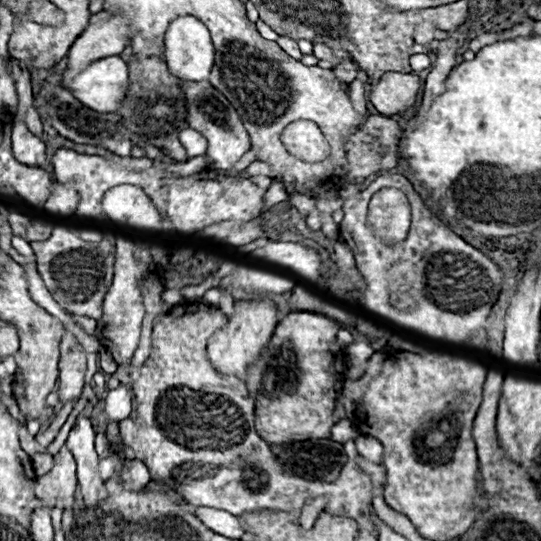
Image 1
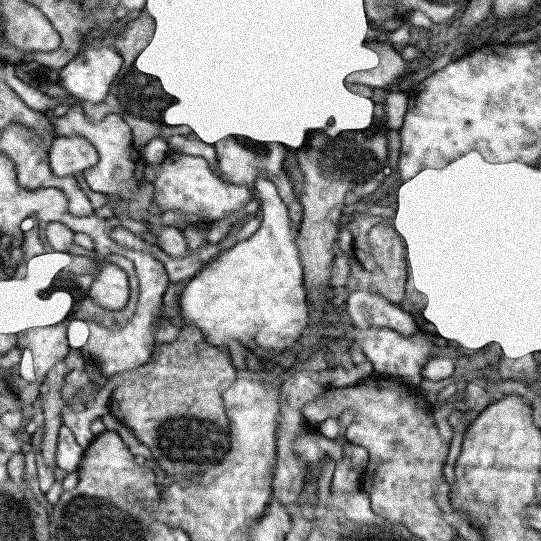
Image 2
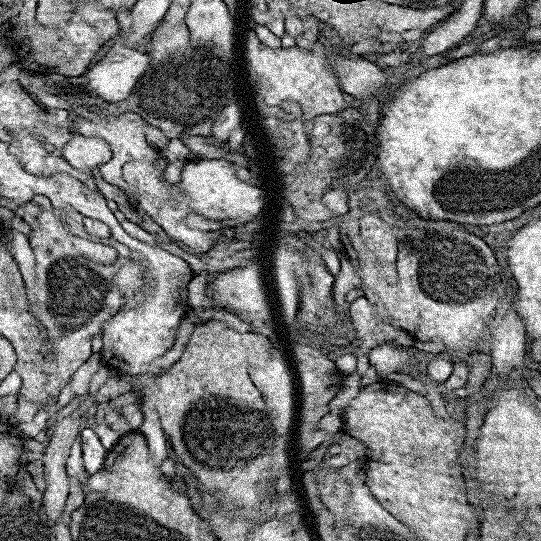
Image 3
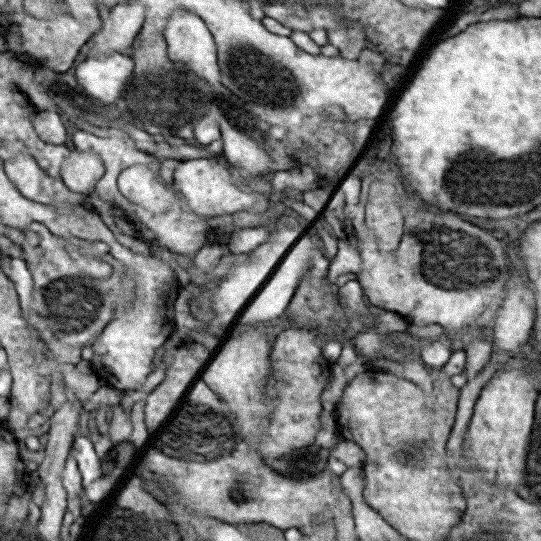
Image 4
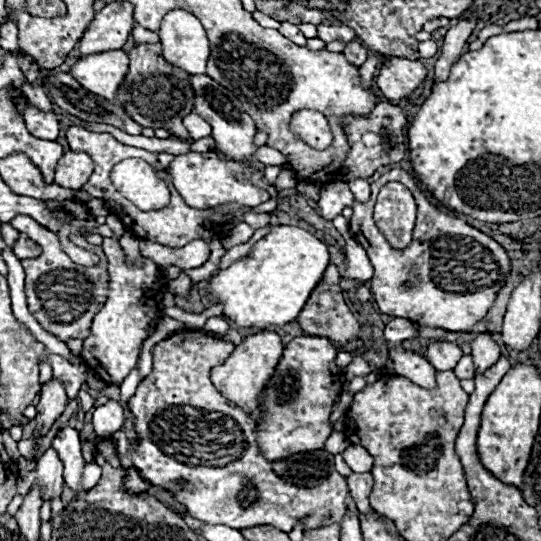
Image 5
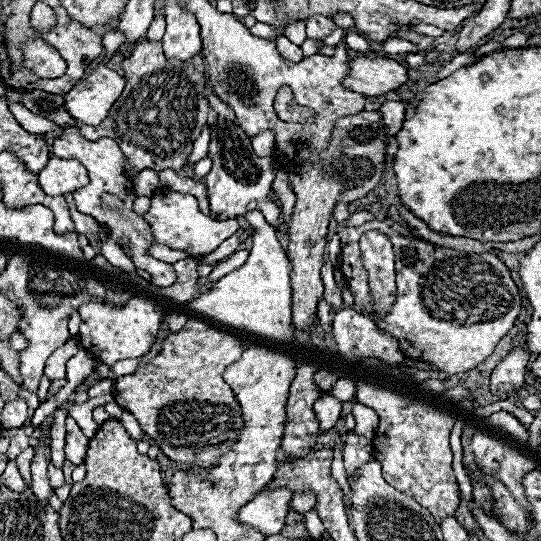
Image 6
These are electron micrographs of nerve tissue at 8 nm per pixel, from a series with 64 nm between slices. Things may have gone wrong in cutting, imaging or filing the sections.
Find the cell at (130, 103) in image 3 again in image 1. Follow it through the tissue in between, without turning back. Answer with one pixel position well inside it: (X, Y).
(154, 106)

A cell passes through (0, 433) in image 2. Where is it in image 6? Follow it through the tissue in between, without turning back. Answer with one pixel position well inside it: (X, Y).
(20, 441)

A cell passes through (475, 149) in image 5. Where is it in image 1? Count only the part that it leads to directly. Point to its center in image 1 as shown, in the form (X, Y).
(525, 125)

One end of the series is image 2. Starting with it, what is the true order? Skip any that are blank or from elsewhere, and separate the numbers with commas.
2, 6, 3, 4, 5, 1

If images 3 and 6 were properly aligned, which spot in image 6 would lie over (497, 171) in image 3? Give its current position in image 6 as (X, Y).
(519, 180)

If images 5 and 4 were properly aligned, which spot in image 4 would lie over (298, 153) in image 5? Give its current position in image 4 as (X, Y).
(306, 159)

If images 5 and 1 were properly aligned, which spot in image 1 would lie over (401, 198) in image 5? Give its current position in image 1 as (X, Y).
(393, 206)

